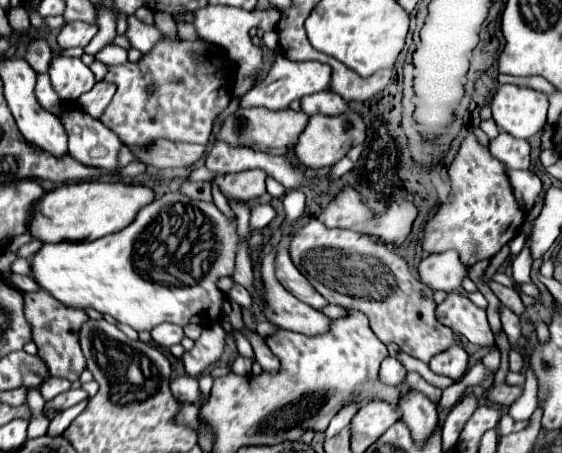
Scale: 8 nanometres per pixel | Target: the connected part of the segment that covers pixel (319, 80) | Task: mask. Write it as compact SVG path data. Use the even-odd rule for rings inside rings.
M277 56L277 60L273 62L273 66L265 74L265 78L241 98L241 106L243 108L263 106L263 108L269 108L269 110L283 110L283 108L289 108L289 104L293 100L299 100L303 96L327 90L329 88L329 78L331 78L331 68L327 64L291 62L291 60L283 58L283 56Z

